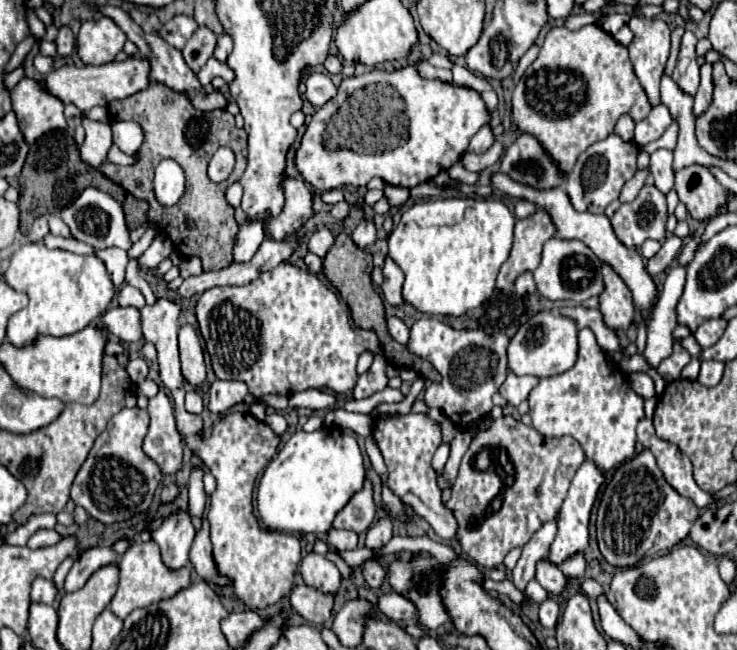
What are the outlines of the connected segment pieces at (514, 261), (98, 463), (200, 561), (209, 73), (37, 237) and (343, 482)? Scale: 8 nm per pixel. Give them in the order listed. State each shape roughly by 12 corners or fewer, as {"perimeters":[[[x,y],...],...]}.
{"perimeters":[[[544,208],[516,220],[510,258],[496,288],[510,292],[520,274],[534,272],[540,248],[554,236]],[[122,408],[70,498],[102,524],[150,508],[160,466],[142,450],[148,412]],[[208,520],[196,532],[190,562],[198,576],[220,586],[230,584],[212,564],[212,544]],[[210,58],[198,72],[202,86],[210,84],[216,76],[228,84],[234,80],[234,72],[228,64]],[[44,216],[36,218],[28,238],[30,242],[42,242],[50,230]],[[298,430],[256,494],[270,530],[326,534],[364,484],[354,436]]]}

